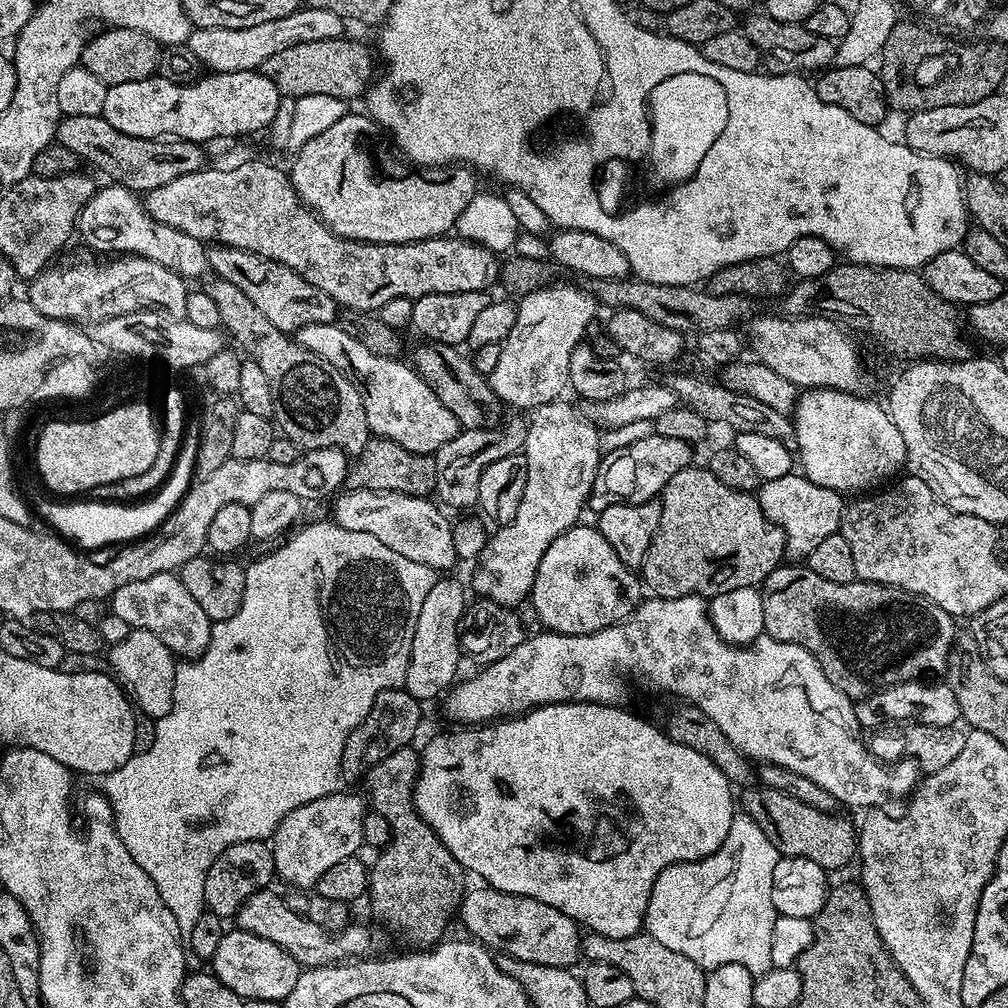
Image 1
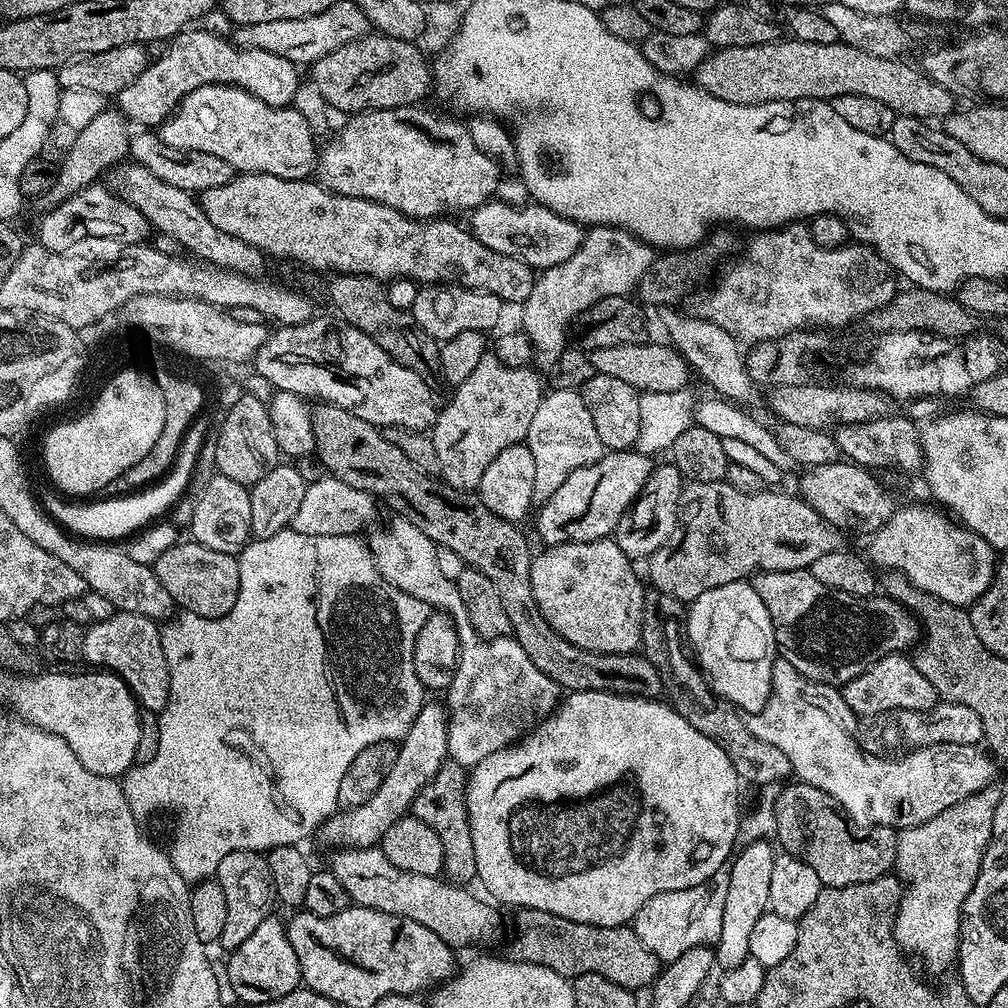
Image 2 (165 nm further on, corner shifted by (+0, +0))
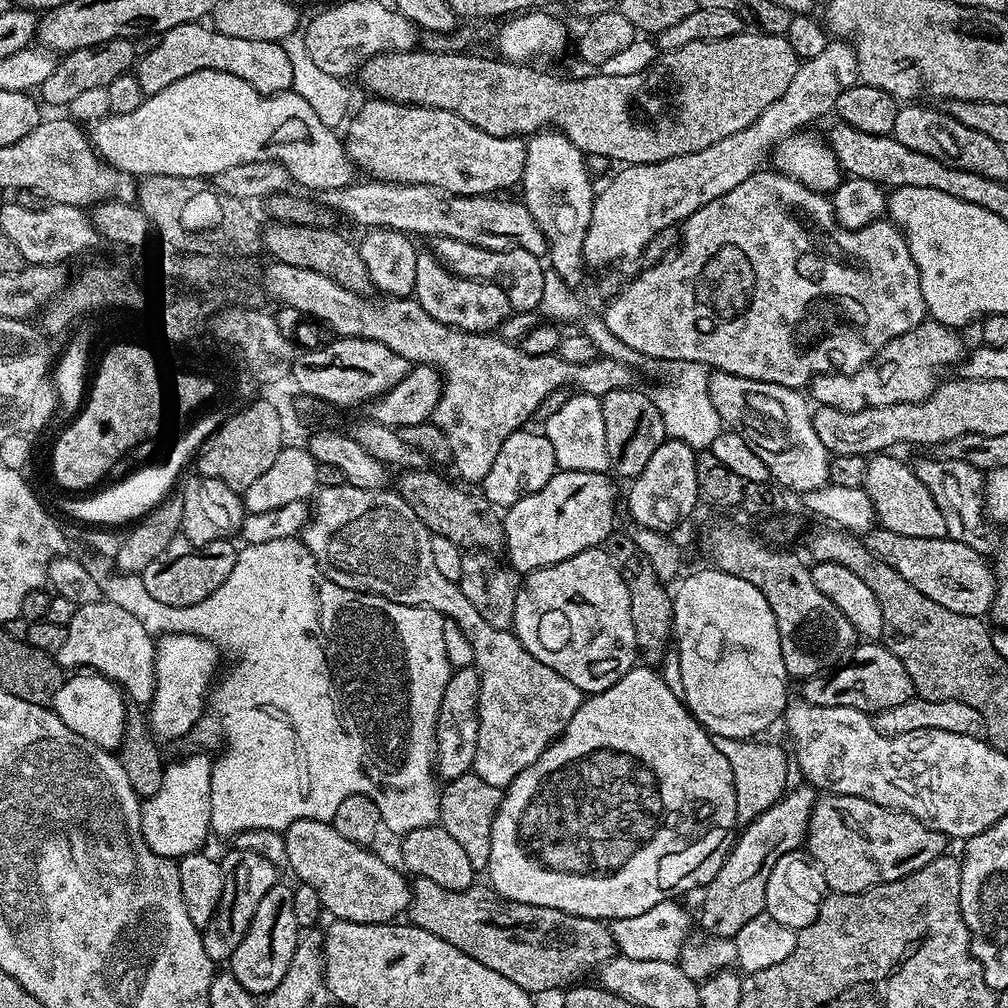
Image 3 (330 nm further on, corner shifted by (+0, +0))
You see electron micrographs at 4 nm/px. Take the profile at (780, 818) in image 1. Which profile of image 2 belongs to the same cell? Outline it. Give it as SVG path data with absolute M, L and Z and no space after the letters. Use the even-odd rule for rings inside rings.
M788 782L779 789L774 796L772 809L776 819L775 839L780 840L779 847L787 855L796 856L806 862L818 874L821 885L826 888L838 886L854 886L862 882L876 880L879 876L887 876L893 871L896 862L897 833L890 828L883 828L881 824L859 824L846 814L846 810L830 794L818 790L814 786L803 782Z

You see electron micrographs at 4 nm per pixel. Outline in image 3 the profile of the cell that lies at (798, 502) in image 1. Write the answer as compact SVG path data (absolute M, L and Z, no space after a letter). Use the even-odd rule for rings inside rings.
M876 454L868 460L868 469L863 489L868 492L879 527L890 530L894 534L902 534L910 538L945 538L946 518L942 518L942 510L934 503L930 490L922 482L918 482L915 471L899 460L896 454Z

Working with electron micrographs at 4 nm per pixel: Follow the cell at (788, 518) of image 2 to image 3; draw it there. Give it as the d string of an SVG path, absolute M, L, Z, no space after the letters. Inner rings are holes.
M882 527L867 533L866 547L886 566L898 570L914 590L926 594L930 602L954 610L954 614L983 617L991 613L996 597L996 573L993 565L978 550L970 550L957 540L947 538L910 538Z

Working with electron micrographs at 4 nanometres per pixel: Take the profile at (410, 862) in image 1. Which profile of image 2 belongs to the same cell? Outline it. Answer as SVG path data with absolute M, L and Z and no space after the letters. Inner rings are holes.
M449 758L444 761L438 774L434 774L432 781L422 786L410 809L411 815L426 822L426 826L430 826L434 834L438 834L444 855L443 875L456 886L468 886L471 880L477 879L478 862L474 862L474 838L466 810L467 789L468 772L458 762Z

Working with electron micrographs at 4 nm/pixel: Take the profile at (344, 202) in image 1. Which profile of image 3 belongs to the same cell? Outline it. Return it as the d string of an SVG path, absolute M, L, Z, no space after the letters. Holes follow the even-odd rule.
M368 98L368 101L347 121L346 147L348 157L361 173L390 184L429 184L454 196L482 196L496 194L504 184L504 144L498 136L491 136L458 118L458 114L437 108L419 108L416 104L396 104L393 100Z

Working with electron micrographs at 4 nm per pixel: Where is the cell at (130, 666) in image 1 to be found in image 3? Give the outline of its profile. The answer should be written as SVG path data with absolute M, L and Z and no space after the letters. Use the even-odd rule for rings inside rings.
M102 599L93 605L77 607L74 618L70 618L66 625L66 642L62 642L62 650L54 653L54 659L65 670L91 670L108 677L122 689L131 703L141 706L152 703L156 689L156 640L148 633L146 626L142 626L142 622L138 622L138 618L134 618L134 614L122 606L114 606L110 601Z

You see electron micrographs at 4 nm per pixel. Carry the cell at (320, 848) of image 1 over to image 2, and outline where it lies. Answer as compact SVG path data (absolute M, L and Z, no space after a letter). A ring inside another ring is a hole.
M426 702L418 710L418 718L414 718L410 730L406 733L402 743L399 745L392 764L389 766L385 780L377 792L369 801L363 802L362 805L333 812L318 829L318 837L320 836L321 842L329 844L329 849L332 850L342 848L370 848L379 845L382 834L386 834L386 830L390 830L390 826L394 826L394 822L398 822L398 818L409 815L414 798L418 798L422 786L426 786L432 781L434 774L438 774L438 770L444 765L444 761L447 759L449 759L447 707L443 703L432 704L432 702Z

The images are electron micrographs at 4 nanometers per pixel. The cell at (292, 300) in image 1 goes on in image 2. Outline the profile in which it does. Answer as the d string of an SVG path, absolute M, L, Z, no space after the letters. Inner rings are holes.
M135 162L121 163L111 176L116 183L116 195L134 206L134 210L141 212L159 235L178 238L181 249L189 257L213 264L216 268L234 270L238 274L259 277L265 275L265 253L250 246L250 242L242 242L242 238L234 238L234 234L226 234L226 230L218 230L218 226L214 226L210 218L206 218L199 199L193 193L170 186L169 182L162 182L161 178L156 178L150 170Z

